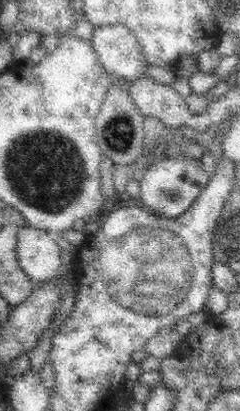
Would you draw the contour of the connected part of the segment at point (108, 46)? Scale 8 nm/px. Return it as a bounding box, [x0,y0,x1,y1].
[90,24,153,81]

